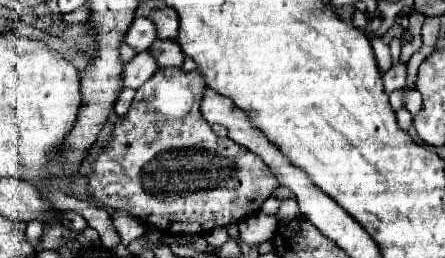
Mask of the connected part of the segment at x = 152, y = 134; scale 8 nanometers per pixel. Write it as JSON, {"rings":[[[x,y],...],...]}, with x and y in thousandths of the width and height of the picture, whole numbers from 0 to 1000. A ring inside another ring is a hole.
{"rings":[[[355,267],[355,283],[306,353],[288,453],[265,461],[252,547],[243,547],[238,578],[211,632],[202,748],[220,795],[238,795],[243,810],[279,810],[319,864],[382,911],[463,911],[481,880],[535,864],[548,841],[584,818],[589,787],[625,725],[625,694],[611,686],[611,663],[580,601],[539,570],[512,531],[481,523],[472,477],[458,469],[449,438],[458,345],[463,314],[445,275],[418,283],[409,267]]]}

